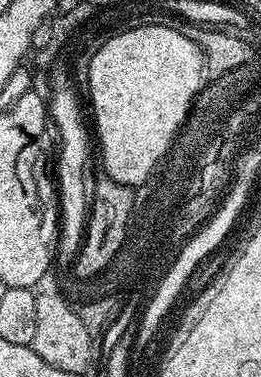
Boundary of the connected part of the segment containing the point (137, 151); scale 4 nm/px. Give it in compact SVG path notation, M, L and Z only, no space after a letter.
M169 24L166 26L140 26L126 30L110 37L103 46L96 48L95 55L92 57L88 100L90 99L91 103L94 104L94 121L98 124L96 145L98 149L102 148L102 169L104 173L118 184L137 187L151 178L151 174L156 167L156 161L160 159L160 152L162 152L162 149L166 149L168 141L174 142L175 137L178 136L178 132L190 111L191 102L204 85L204 78L202 79L202 75L204 76L204 56L201 46L193 36L185 37L180 30L174 28L173 24Z

